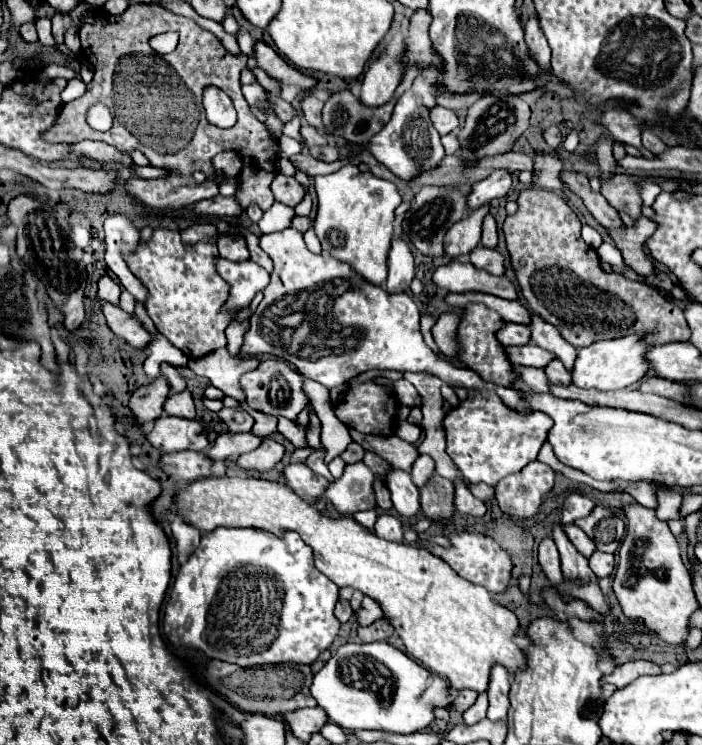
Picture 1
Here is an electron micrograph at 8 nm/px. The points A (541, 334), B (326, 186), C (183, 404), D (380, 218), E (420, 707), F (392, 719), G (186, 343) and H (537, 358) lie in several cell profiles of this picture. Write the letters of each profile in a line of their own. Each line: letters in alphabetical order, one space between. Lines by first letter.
A
B D
C
E F
G
H

